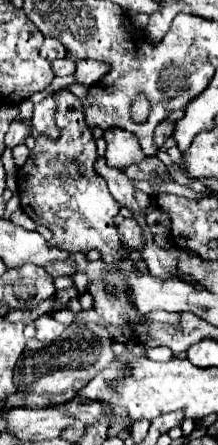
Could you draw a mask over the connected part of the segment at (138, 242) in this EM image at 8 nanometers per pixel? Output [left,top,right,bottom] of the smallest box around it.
[117,218,145,250]

